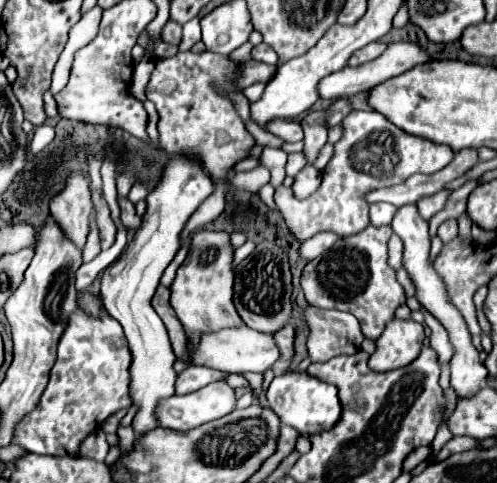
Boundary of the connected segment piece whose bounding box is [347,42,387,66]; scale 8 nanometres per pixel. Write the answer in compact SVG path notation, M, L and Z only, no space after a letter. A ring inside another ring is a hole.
M371 42L371 44L367 44L365 48L357 50L357 52L349 58L347 66L359 66L359 64L365 64L365 62L369 62L369 60L377 58L377 56L379 56L385 48L387 48L387 44L381 44L381 42Z

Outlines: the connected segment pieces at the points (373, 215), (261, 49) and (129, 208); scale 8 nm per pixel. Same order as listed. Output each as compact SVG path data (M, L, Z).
M385 202L371 204L371 208L369 208L369 220L371 220L373 226L385 226L385 224L391 224L393 212L395 212L393 204L385 204Z
M259 44L259 46L255 46L253 48L253 60L259 60L259 62L267 62L267 64L277 64L277 60L279 60L279 56L277 56L277 52L273 52L273 48L269 48L267 44Z
M121 198L119 200L119 206L121 206L121 220L127 228L137 228L141 224L141 218L135 216L135 208L133 204L127 200L127 198Z

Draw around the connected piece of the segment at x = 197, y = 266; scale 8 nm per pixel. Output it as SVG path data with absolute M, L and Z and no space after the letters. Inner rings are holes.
M201 230L193 234L189 254L171 284L171 304L191 344L197 344L201 332L245 326L233 304L233 246L227 232Z

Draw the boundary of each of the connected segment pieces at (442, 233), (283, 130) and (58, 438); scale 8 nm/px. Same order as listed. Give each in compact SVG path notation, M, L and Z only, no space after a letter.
M445 220L439 230L437 230L437 236L441 238L443 244L447 244L449 240L453 240L457 236L457 220Z
M273 120L267 126L267 130L277 134L279 138L283 138L285 142L301 142L305 136L299 122L287 122L287 120Z
M103 302L97 320L85 316L85 312L77 308L59 340L57 362L51 370L49 384L37 406L15 424L11 444L33 454L79 456L81 442L97 430L105 418L131 406L129 364L131 354L123 328L105 312Z

